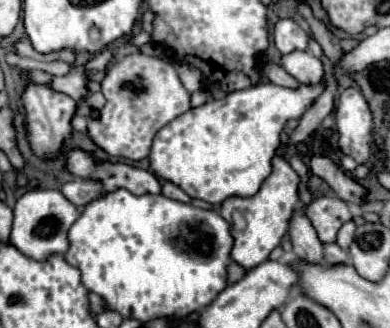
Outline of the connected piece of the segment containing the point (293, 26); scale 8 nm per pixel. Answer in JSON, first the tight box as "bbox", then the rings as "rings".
{"bbox":[273,19,309,55],"rings":[[[279,19],[273,27],[273,39],[281,55],[309,49],[309,35],[293,19]]]}

